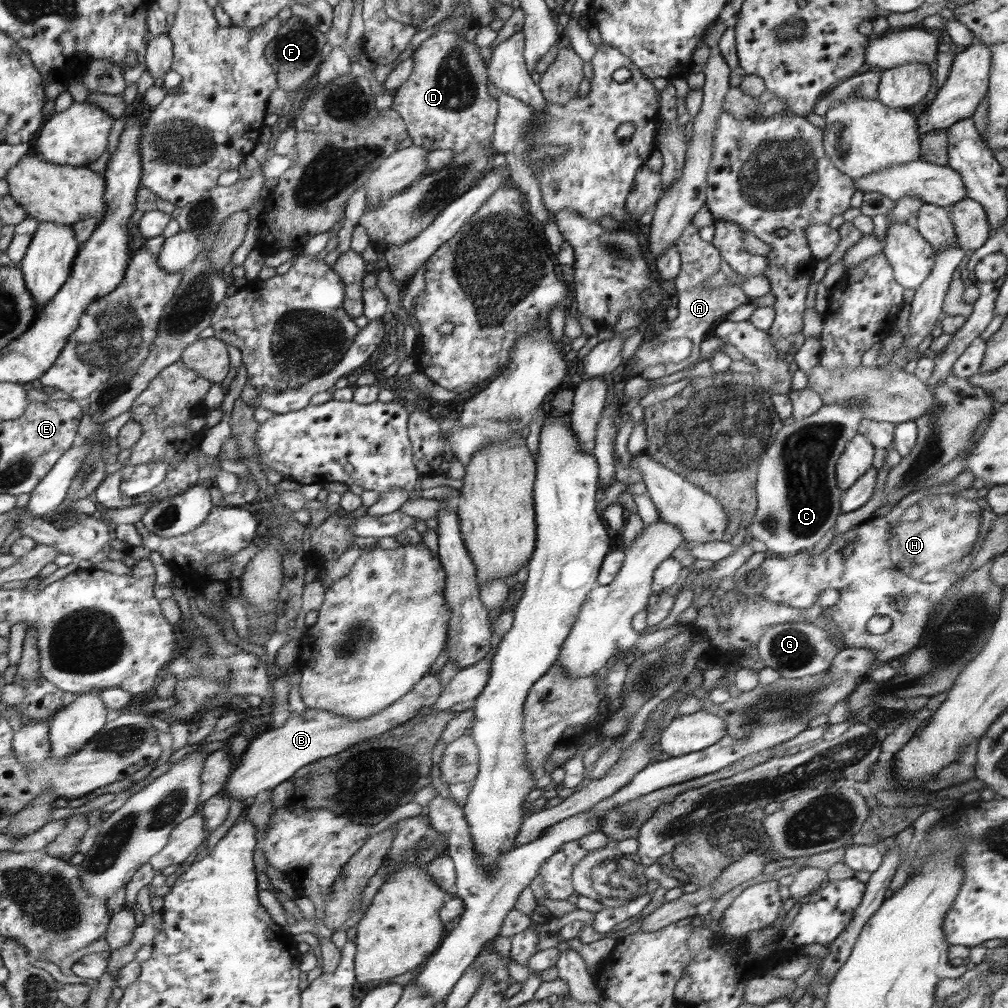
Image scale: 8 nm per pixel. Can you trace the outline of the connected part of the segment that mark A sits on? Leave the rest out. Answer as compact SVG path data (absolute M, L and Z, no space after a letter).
M690 224L683 233L683 236L675 243L675 248L681 257L681 270L675 279L674 288L676 288L678 296L679 310L678 316L672 321L668 321L668 325L665 330L662 330L660 334L653 334L652 338L658 341L669 342L678 338L686 338L693 342L693 351L690 356L687 356L679 363L658 364L658 366L652 366L649 370L642 371L641 376L646 380L656 380L656 378L668 376L674 374L678 370L689 367L694 364L700 356L700 342L704 340L704 336L720 322L722 316L726 316L740 304L746 302L746 295L744 289L738 286L720 286L716 288L706 288L704 283L708 279L717 275L720 270L720 254L716 246L704 242L699 236L699 230L693 224Z

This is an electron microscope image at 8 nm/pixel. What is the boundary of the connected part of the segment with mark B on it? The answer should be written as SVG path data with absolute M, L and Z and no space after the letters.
M432 672L418 683L409 695L405 695L385 711L364 720L354 721L326 710L307 709L302 714L292 713L283 726L276 729L266 728L249 742L244 754L234 761L234 768L223 789L224 793L230 797L230 802L239 800L248 804L259 792L272 790L281 782L289 780L296 770L332 754L338 754L360 740L368 740L372 736L384 734L390 728L394 729L413 718L416 719L420 708L432 708L437 703L442 688L439 672Z

